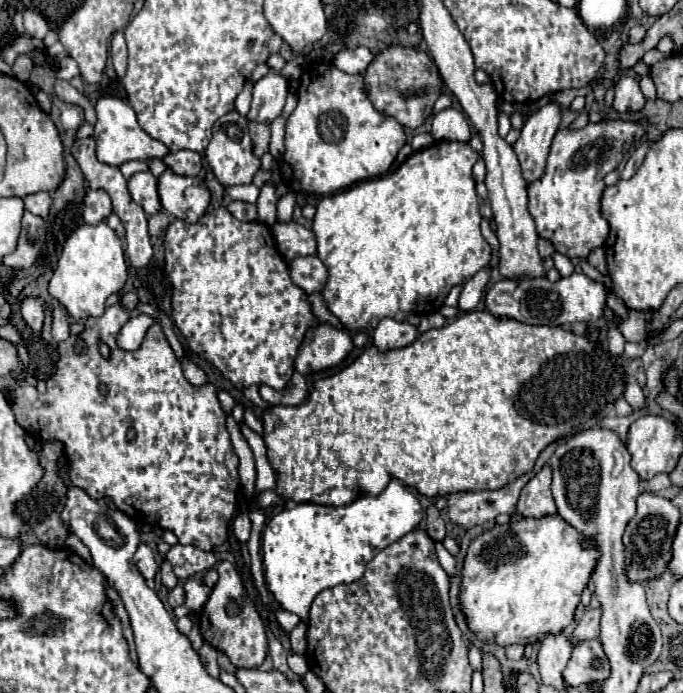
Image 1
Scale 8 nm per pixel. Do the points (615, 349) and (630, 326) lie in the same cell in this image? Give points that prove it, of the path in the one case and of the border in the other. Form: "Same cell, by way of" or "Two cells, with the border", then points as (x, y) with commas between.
Two cells, with the border (616, 324), (618, 330), (620, 330), (622, 336), (624, 336), (624, 340), (626, 340), (627, 343)

